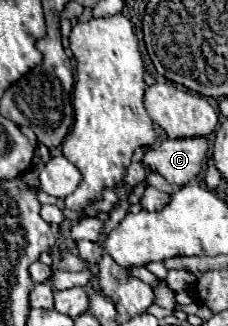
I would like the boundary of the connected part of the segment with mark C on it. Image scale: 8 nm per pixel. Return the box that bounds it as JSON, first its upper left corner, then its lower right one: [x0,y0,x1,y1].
[144,138,208,186]

